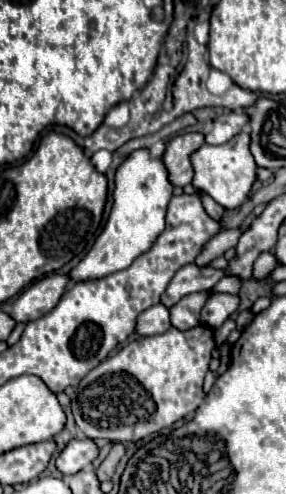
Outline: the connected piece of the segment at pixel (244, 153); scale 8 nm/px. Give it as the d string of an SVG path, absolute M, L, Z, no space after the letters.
M244 130L220 146L204 144L196 152L192 152L192 156L190 156L192 170L194 170L192 186L194 186L196 194L210 196L226 210L238 208L248 198L250 188L256 182L256 162L252 160L248 144L250 144L250 136Z

